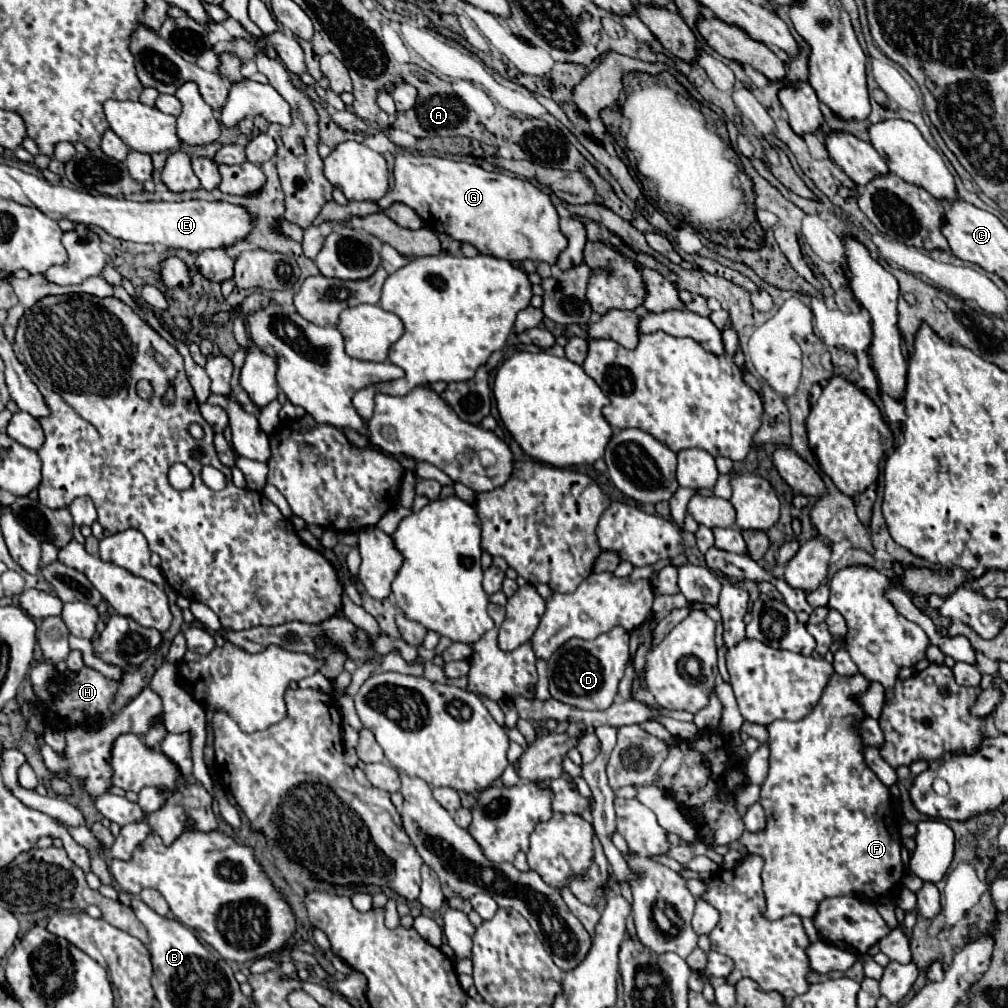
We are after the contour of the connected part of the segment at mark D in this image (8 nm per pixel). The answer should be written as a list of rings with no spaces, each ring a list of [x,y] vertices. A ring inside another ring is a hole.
[[[616,626],[590,642],[582,638],[570,638],[548,660],[548,682],[552,698],[580,710],[606,710],[614,702],[618,682],[622,680],[626,662],[630,658],[628,642],[630,634],[622,626]]]

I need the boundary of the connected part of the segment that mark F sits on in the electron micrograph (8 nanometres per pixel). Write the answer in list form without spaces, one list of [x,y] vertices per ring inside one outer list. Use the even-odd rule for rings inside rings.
[[[832,674],[824,696],[816,710],[798,722],[776,720],[768,726],[770,732],[770,770],[762,784],[760,804],[766,810],[766,828],[758,834],[744,832],[740,844],[764,858],[762,882],[766,894],[766,912],[770,920],[778,920],[788,914],[812,918],[818,904],[830,896],[856,896],[876,902],[888,896],[890,886],[898,886],[904,876],[900,858],[898,818],[892,806],[888,788],[868,770],[864,762],[864,742],[860,736],[860,722],[866,712],[858,698],[870,688],[870,680],[862,674],[840,676]]]

